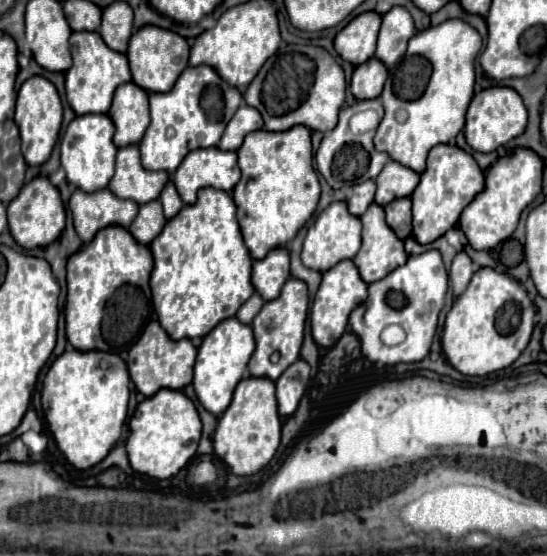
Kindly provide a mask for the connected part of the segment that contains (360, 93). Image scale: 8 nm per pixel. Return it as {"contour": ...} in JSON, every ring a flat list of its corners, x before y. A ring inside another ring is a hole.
{"contour":[[371,58,355,68,351,80,351,92,357,100,377,98,383,90,385,80,387,80,385,64,379,58]]}

